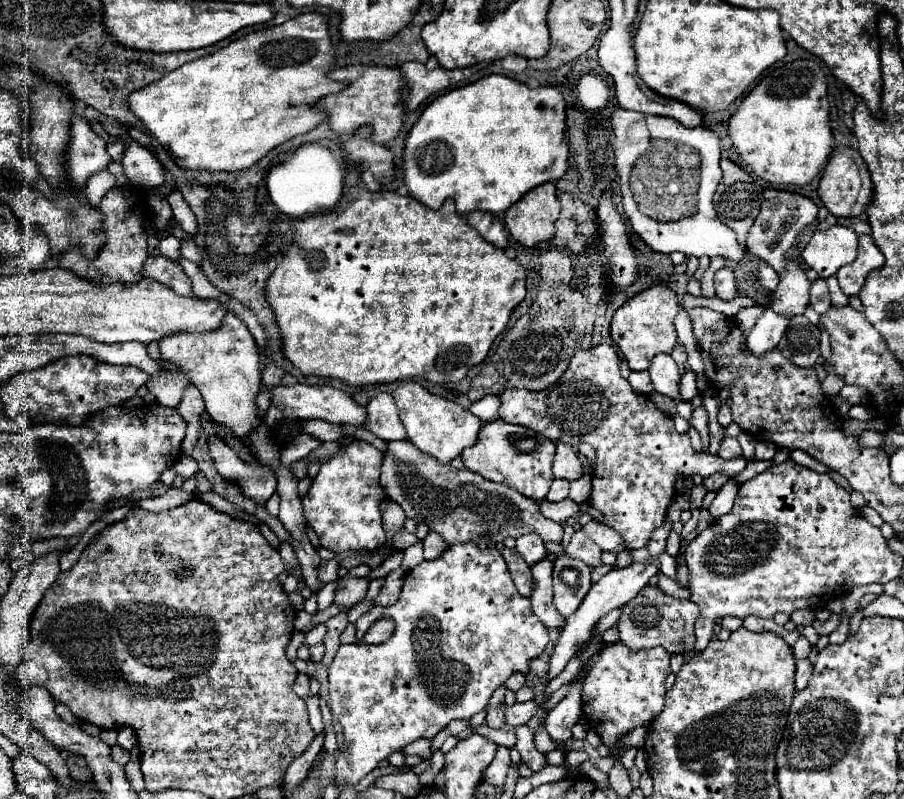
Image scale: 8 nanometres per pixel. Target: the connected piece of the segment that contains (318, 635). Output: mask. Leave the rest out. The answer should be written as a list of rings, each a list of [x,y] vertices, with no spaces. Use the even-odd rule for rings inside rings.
[[[319,624],[307,633],[304,643],[309,646],[322,643],[326,636],[326,632],[325,624]]]

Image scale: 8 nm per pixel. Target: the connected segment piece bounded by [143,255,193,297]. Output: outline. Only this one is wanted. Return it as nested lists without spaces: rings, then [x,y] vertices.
[[[149,255],[145,265],[143,265],[143,277],[161,281],[165,287],[173,289],[177,295],[193,297],[191,281],[185,275],[179,261],[173,261],[173,259],[163,257],[163,255]]]

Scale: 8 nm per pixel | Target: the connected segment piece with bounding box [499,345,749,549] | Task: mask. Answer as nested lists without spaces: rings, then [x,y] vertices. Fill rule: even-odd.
[[[597,345],[587,351],[575,353],[567,371],[553,385],[549,385],[549,389],[543,389],[541,393],[533,393],[527,389],[507,389],[499,397],[501,397],[501,411],[499,411],[501,419],[509,423],[525,425],[537,433],[543,433],[551,441],[561,441],[567,445],[589,443],[595,449],[597,463],[591,475],[593,491],[591,491],[589,503],[593,509],[603,513],[601,523],[609,525],[613,531],[617,531],[623,537],[627,549],[645,547],[651,539],[651,533],[663,525],[667,507],[675,497],[677,475],[709,477],[713,473],[725,473],[729,477],[735,477],[749,463],[743,455],[725,461],[719,455],[697,453],[691,447],[689,435],[677,433],[673,427],[673,419],[667,413],[659,411],[647,395],[635,393],[629,381],[621,377],[619,357],[613,345]]]

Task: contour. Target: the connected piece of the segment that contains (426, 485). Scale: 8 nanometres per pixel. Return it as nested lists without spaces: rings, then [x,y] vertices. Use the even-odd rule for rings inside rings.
[[[407,439],[387,443],[381,465],[381,485],[385,495],[397,501],[407,517],[425,523],[429,531],[439,533],[447,545],[473,541],[481,547],[489,547],[507,537],[517,539],[525,533],[537,533],[545,543],[563,541],[563,527],[543,517],[537,501],[507,485],[491,483],[473,471],[439,465],[433,457],[417,451]]]

